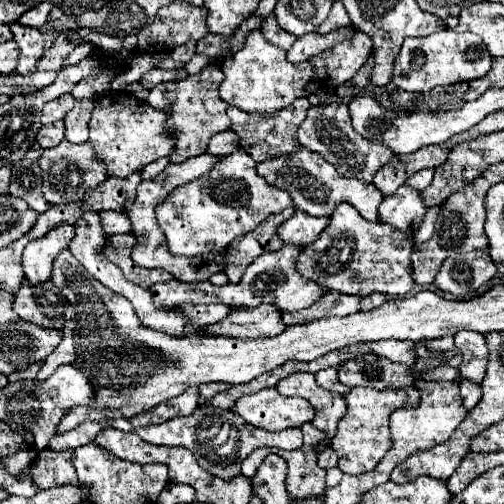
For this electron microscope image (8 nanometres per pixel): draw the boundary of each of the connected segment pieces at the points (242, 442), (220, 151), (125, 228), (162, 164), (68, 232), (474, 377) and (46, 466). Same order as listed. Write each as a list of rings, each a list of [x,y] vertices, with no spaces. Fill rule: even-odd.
[[[199,406],[195,410],[195,414],[191,414],[187,418],[173,418],[171,422],[165,422],[163,426],[145,426],[145,428],[135,430],[135,434],[139,434],[139,438],[143,438],[149,444],[189,448],[203,470],[207,470],[209,474],[213,474],[225,482],[229,482],[241,474],[241,462],[257,448],[271,446],[271,448],[281,448],[281,450],[297,450],[303,444],[301,430],[265,432],[255,426],[249,426],[239,416],[235,416],[231,410],[223,410],[223,408],[215,408],[215,406]],[[231,430],[237,430],[237,442],[221,442],[221,440],[217,442],[217,438],[227,440],[227,432],[231,432]]]
[[[231,130],[223,132],[223,134],[217,134],[213,140],[211,140],[211,146],[207,148],[209,154],[215,154],[215,156],[227,156],[231,154],[235,148],[239,148],[239,142],[235,138],[235,134]]]
[[[103,212],[99,214],[101,216],[101,224],[103,224],[103,230],[107,236],[111,234],[127,234],[131,232],[131,222],[127,218],[127,214],[119,214],[119,212]]]
[[[168,157],[160,158],[151,164],[145,166],[142,170],[143,179],[154,179],[158,174],[160,174],[166,166],[170,163]]]
[[[57,226],[51,234],[39,238],[39,242],[29,242],[23,252],[23,272],[29,286],[37,286],[51,280],[53,260],[63,252],[73,238],[73,226]]]
[[[463,330],[455,334],[455,346],[459,348],[463,358],[459,364],[459,380],[471,380],[475,384],[481,384],[487,368],[485,336]]]
[[[49,448],[39,452],[35,458],[35,466],[31,466],[31,478],[37,484],[37,488],[45,490],[63,484],[75,486],[77,478],[75,478],[75,468],[71,466],[71,454],[73,450],[53,452]]]

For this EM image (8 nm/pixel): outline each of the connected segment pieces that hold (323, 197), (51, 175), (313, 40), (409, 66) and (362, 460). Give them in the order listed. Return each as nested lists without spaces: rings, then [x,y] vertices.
[[[303,146],[295,154],[287,154],[287,158],[271,158],[267,162],[257,164],[257,170],[273,186],[281,186],[283,190],[287,190],[291,194],[297,210],[303,210],[311,216],[331,216],[333,210],[341,202],[349,202],[351,206],[355,206],[359,210],[359,214],[365,220],[379,222],[379,204],[383,202],[385,196],[373,184],[339,176],[337,170],[327,160],[319,158],[319,154],[315,154]]]
[[[63,140],[55,150],[43,150],[39,158],[41,174],[43,174],[43,194],[49,204],[69,204],[83,200],[85,190],[99,186],[109,178],[105,162],[95,154],[89,142],[85,144],[71,144]]]
[[[339,28],[327,36],[321,34],[305,34],[301,38],[297,38],[297,42],[287,50],[287,60],[293,64],[305,62],[313,56],[317,56],[319,52],[323,52],[327,46],[331,46],[331,42],[335,42],[335,38],[343,38],[343,34],[351,34],[351,28]]]
[[[441,30],[427,38],[407,38],[395,60],[393,84],[407,92],[429,92],[435,86],[449,86],[487,76],[491,70],[491,60],[493,58],[483,40],[473,32],[461,34],[455,30]]]
[[[409,386],[407,390],[367,390],[367,388],[351,388],[345,396],[347,400],[347,414],[339,420],[339,428],[331,438],[331,448],[339,456],[337,468],[343,474],[359,476],[371,472],[385,452],[391,448],[391,432],[389,432],[389,416],[397,408],[415,408],[419,406],[419,392]]]

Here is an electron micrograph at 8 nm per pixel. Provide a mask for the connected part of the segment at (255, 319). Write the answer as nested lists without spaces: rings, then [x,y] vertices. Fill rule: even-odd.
[[[271,304],[257,308],[232,307],[231,314],[223,318],[223,322],[207,326],[207,330],[219,330],[219,336],[229,338],[271,338],[287,328],[281,316],[283,312]]]

